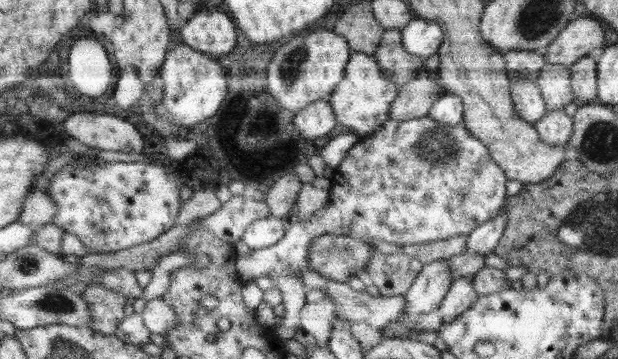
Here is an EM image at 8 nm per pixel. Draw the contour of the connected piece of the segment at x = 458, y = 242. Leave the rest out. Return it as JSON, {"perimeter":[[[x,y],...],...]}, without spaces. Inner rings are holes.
{"perimeter":[[[468,235],[440,240],[439,242],[401,246],[401,252],[421,261],[422,264],[449,259],[464,252]]]}

